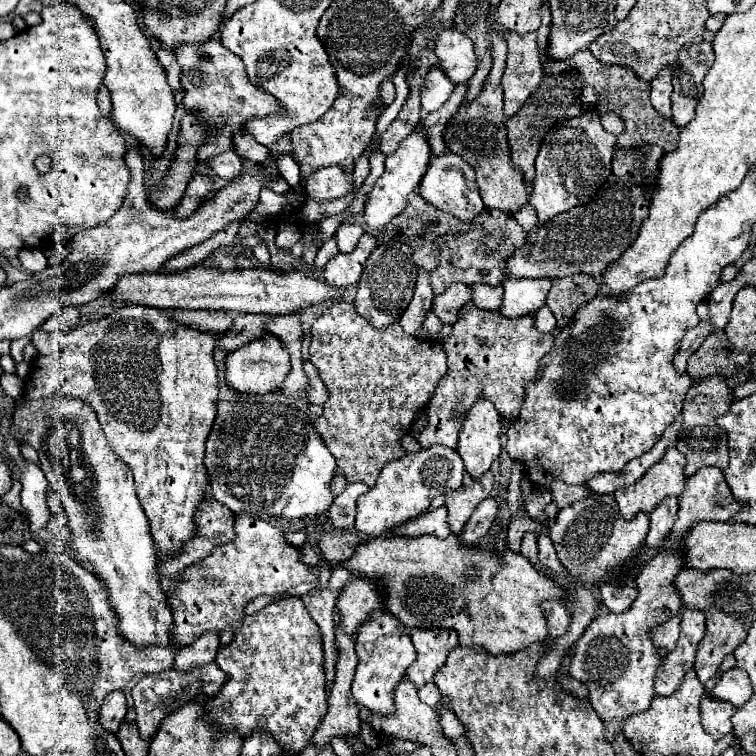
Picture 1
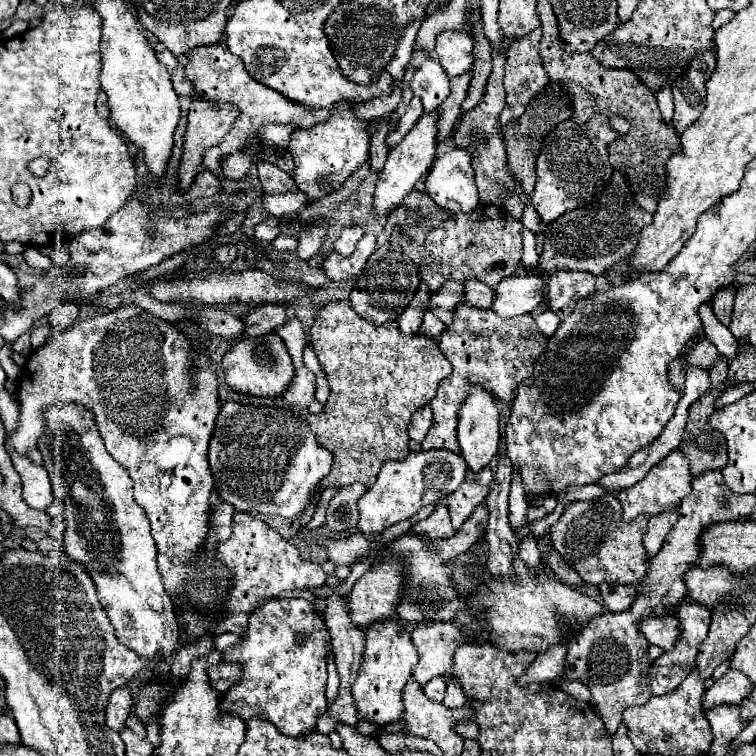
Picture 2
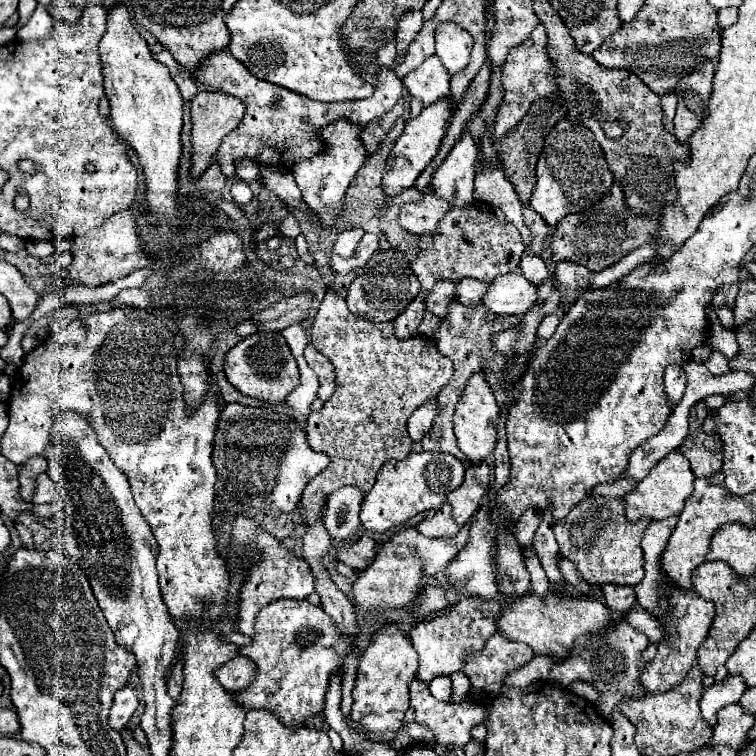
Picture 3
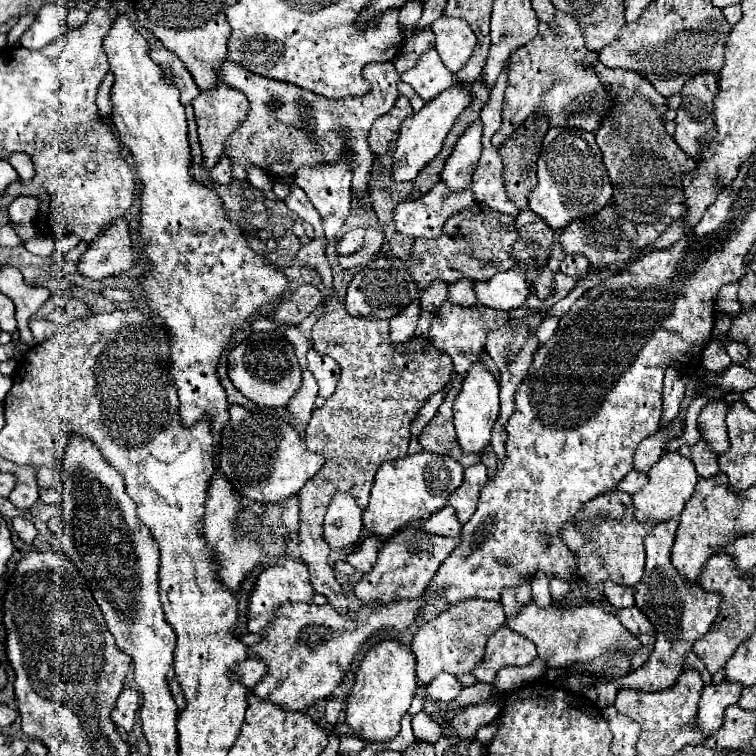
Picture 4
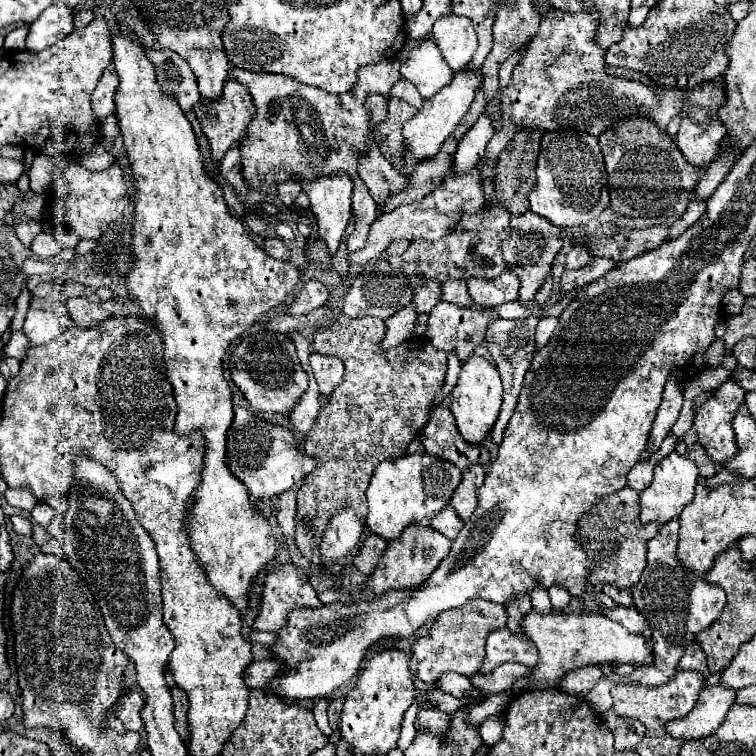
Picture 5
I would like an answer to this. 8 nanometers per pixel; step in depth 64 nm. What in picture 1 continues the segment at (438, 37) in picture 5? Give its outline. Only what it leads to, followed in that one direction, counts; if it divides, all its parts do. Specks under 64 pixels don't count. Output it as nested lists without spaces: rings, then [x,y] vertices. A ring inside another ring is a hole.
[[[446,30],[440,34],[434,52],[440,58],[440,68],[454,84],[470,82],[478,60],[468,36],[458,30]]]

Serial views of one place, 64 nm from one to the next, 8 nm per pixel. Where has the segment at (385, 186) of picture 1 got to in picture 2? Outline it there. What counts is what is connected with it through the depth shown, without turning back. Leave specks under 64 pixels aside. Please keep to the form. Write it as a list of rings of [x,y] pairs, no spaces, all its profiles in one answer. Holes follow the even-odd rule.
[[[436,112],[420,116],[416,126],[402,138],[396,148],[388,152],[388,160],[384,170],[380,172],[380,178],[376,182],[376,192],[374,192],[374,214],[376,216],[388,216],[392,210],[396,210],[404,196],[412,192],[414,184],[424,178],[424,174],[430,170],[434,162],[434,152],[436,152]]]

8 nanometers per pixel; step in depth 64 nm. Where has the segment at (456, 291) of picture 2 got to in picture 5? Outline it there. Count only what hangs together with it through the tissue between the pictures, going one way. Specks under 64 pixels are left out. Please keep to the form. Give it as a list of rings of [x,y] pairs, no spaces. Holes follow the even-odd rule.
[[[430,280],[428,286],[418,286],[414,290],[416,312],[430,312],[440,302],[440,286],[438,280]]]

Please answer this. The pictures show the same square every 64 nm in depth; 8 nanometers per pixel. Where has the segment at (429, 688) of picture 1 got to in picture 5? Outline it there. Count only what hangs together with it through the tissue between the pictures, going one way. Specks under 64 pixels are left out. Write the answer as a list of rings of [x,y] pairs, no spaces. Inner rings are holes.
[[[448,672],[448,674],[440,676],[440,680],[432,688],[440,690],[444,694],[456,696],[456,698],[464,698],[468,694],[468,690],[472,688],[472,684],[470,684],[470,680],[466,676],[460,676],[456,672]]]

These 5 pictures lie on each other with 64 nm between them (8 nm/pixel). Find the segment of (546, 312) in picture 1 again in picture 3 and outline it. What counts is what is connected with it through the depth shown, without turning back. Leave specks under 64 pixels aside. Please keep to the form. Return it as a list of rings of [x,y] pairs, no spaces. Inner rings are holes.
[[[548,314],[548,316],[544,316],[542,322],[540,322],[540,326],[538,326],[538,336],[544,338],[544,340],[548,340],[548,338],[554,334],[558,322],[560,322],[560,316],[558,316],[558,314]]]

